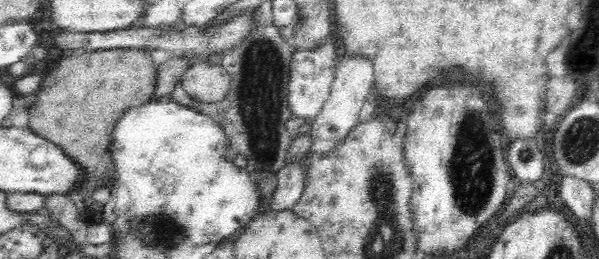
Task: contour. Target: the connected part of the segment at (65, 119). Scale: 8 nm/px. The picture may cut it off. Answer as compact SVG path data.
M124 48L96 51L74 51L64 53L56 68L50 70L46 80L54 80L52 90L42 94L42 85L38 88L36 106L29 112L31 131L42 138L54 142L76 162L83 165L89 174L86 196L98 189L104 180L112 181L116 174L116 163L112 158L111 142L114 130L122 115L132 106L140 106L153 98L158 76L158 65L150 51L138 51Z

